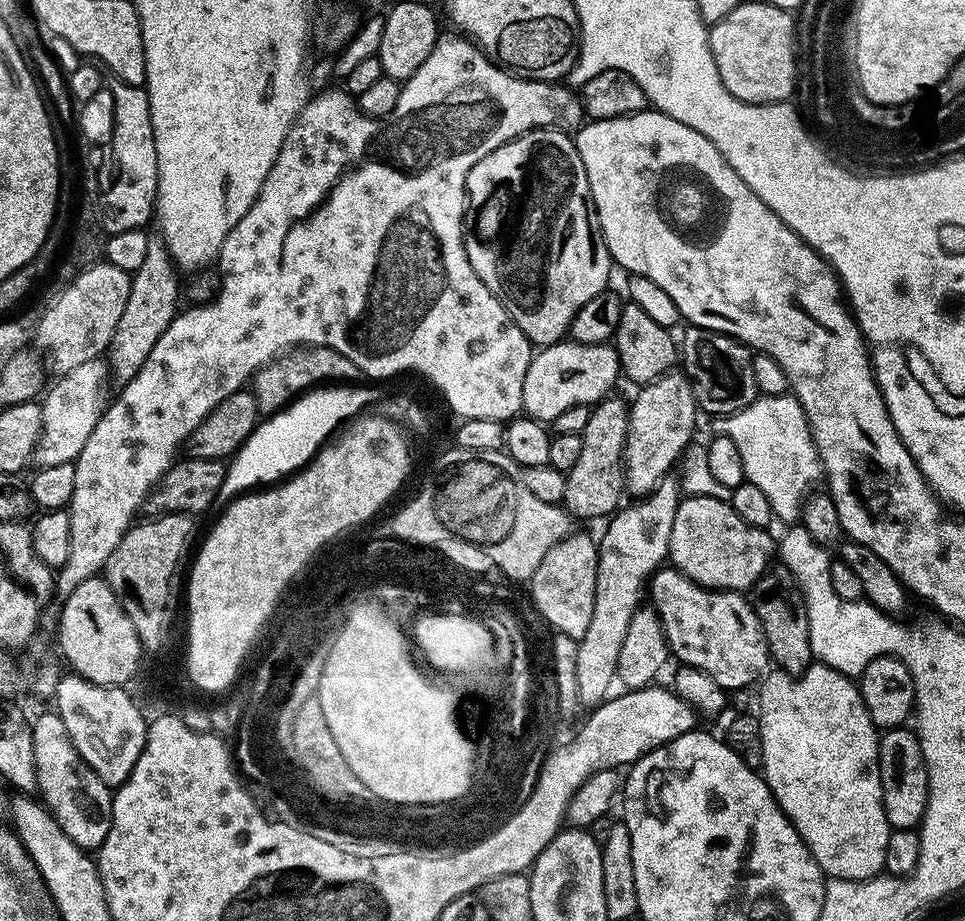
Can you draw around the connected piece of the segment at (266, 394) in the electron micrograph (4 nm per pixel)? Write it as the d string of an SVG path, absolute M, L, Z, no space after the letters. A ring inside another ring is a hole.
M301 346L277 356L267 368L259 368L250 381L250 391L258 402L261 417L267 418L317 386L324 386L329 382L356 382L361 376L355 359L344 356L333 348Z

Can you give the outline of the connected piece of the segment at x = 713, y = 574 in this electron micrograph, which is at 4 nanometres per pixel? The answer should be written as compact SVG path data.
M685 495L674 514L674 530L670 530L670 554L667 559L671 567L677 568L686 578L704 588L748 594L762 575L760 532L754 525L747 524L732 506L727 500Z

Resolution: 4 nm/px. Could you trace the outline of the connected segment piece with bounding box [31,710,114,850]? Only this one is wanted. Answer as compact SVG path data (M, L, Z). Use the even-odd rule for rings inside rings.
M44 712L37 720L33 719L31 725L34 762L40 783L38 792L43 803L58 826L66 830L66 838L74 841L79 848L99 849L112 825L113 789L104 784L102 778L98 778L95 770L84 761L82 754L78 754L74 742L70 742L70 734L66 734L66 722L62 722L59 712Z

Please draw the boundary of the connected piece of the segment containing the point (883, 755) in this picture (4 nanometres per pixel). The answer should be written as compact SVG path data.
M901 726L889 728L880 736L880 781L882 782L882 806L886 810L889 829L915 829L924 818L926 802L928 801L928 767L922 754L920 737L911 727Z

